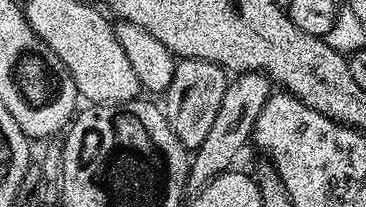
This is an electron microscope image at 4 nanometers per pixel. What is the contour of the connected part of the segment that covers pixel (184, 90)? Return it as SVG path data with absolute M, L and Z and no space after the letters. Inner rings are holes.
M182 58L177 61L174 78L164 93L164 109L168 124L184 148L195 150L205 141L228 89L229 79L227 71L220 64L209 60Z

